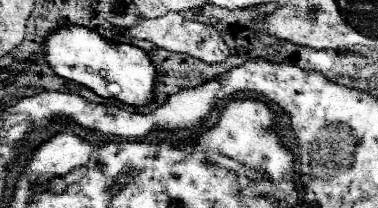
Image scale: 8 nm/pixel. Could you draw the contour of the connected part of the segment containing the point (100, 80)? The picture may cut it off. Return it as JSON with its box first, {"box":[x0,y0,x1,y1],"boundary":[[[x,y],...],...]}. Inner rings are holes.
{"box":[44,26,156,106],"boundary":[[[62,26],[46,38],[44,48],[46,60],[58,76],[78,82],[102,98],[114,96],[130,106],[146,106],[154,98],[156,68],[148,54],[136,46],[106,40],[84,26]],[[110,86],[116,86],[114,94]]]}

